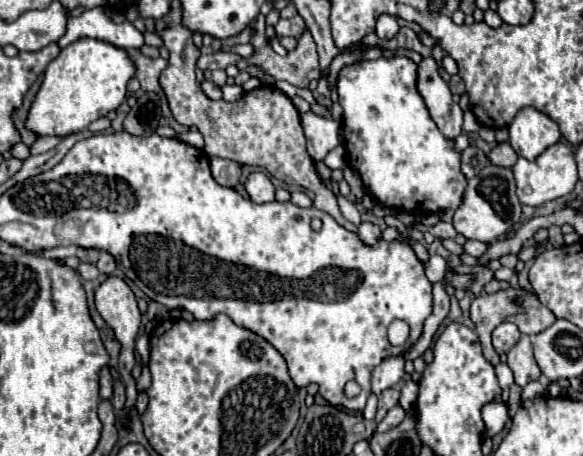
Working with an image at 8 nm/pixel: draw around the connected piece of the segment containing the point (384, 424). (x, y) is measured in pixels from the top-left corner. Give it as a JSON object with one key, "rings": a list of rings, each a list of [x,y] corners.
{"rings":[[[395,406],[395,408],[391,408],[389,412],[387,412],[387,416],[379,422],[379,426],[377,426],[377,432],[387,432],[387,430],[391,430],[391,428],[395,428],[401,420],[405,418],[405,410],[401,408],[401,406]]]}

